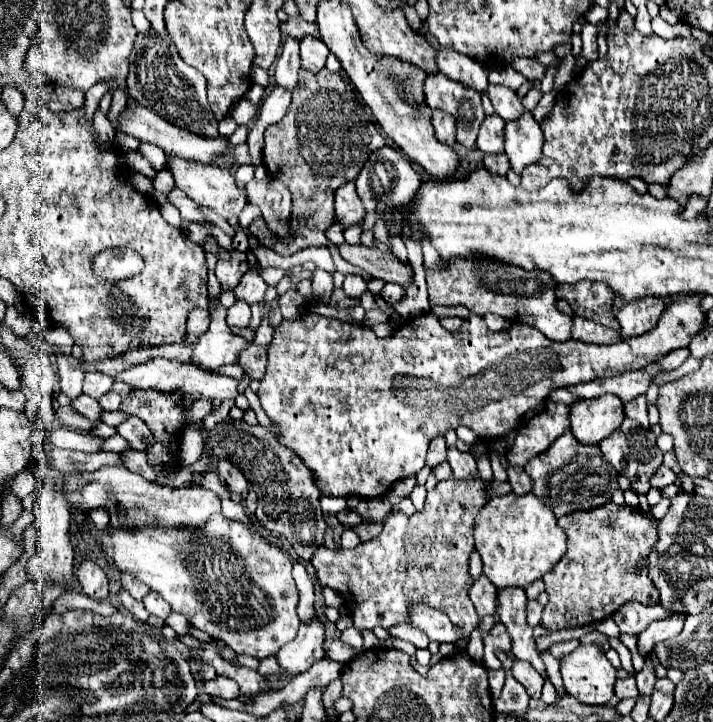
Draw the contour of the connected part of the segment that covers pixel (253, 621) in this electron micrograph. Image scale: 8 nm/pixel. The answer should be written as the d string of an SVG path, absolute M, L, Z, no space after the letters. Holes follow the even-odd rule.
M223 514L211 516L203 528L139 528L139 532L129 532L129 528L105 528L97 538L103 554L111 568L119 572L129 572L141 582L145 582L153 592L165 598L173 612L183 614L191 626L207 632L211 638L225 642L237 654L249 654L257 660L273 656L287 640L291 640L295 626L295 606L299 592L291 576L291 560L281 548L269 544L261 534L247 528L243 522L225 518ZM277 622L293 622L279 626Z

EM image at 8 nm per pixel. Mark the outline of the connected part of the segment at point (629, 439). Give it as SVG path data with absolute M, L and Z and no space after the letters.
M625 418L625 422L621 424L619 430L615 430L609 438L605 438L601 444L599 444L603 456L615 466L615 470L619 474L623 474L625 478L629 478L631 482L631 488L637 492L637 494L647 494L649 492L649 480L651 476L657 472L657 468L661 466L663 462L663 452L657 448L655 444L655 434L651 430L647 430L647 434L637 428L637 424L629 418Z

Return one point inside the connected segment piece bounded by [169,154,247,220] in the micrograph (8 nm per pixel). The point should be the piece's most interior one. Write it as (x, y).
(209, 186)

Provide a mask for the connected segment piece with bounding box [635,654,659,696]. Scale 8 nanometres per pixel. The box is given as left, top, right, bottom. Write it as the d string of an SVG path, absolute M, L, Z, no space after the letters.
M651 654L651 656L647 656L647 666L641 672L637 672L637 676L635 676L637 678L637 690L641 696L651 696L651 692L653 692L653 686L655 686L653 664L659 664L659 660Z

